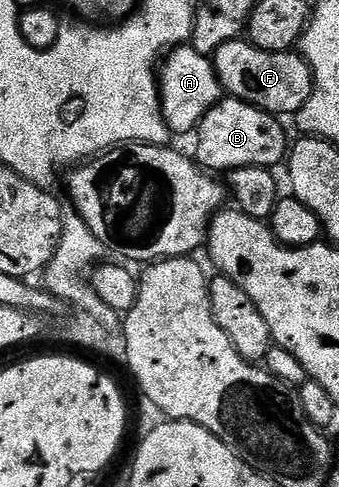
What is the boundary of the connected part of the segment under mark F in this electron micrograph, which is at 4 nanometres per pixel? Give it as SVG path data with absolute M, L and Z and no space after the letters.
M239 39L224 43L224 47L212 54L212 60L223 90L231 97L256 106L263 113L299 113L314 90L314 76L309 63L294 51L260 51L260 47L251 45L249 40Z

